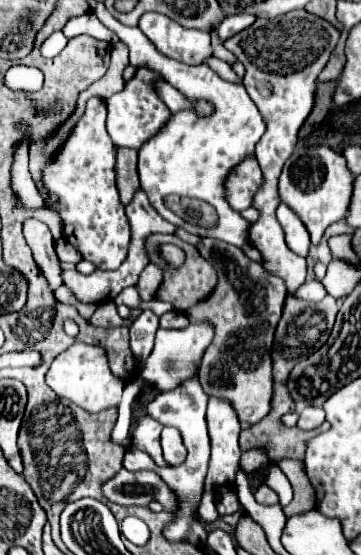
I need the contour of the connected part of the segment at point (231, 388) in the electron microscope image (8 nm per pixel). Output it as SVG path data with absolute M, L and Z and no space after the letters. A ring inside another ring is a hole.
M177 230L175 232L181 240L191 242L199 254L213 264L213 268L217 270L217 286L209 292L209 296L205 296L201 302L193 304L193 308L187 310L187 318L190 323L203 322L209 320L217 326L217 334L209 346L209 350L205 350L205 358L201 360L201 370L199 370L199 382L205 390L207 396L215 396L219 400L229 402L235 412L239 422L249 422L249 424L241 424L241 428L249 428L251 424L257 424L267 412L269 412L269 398L271 398L271 344L273 344L273 332L275 326L281 318L281 310L283 310L283 302L287 296L285 284L281 282L281 278L265 272L259 262L249 260L241 248L233 246L233 244L225 244L221 240L215 238L201 238L201 236L193 236L185 230Z

